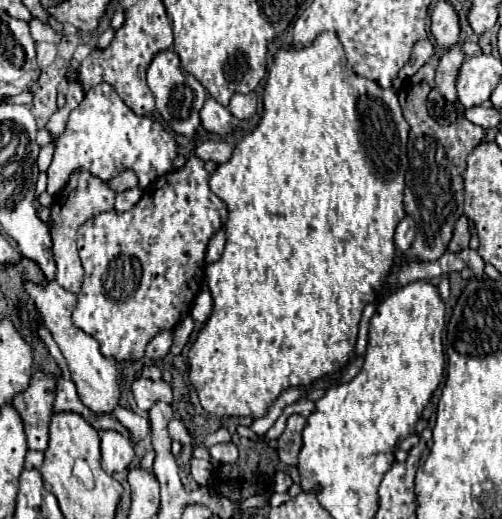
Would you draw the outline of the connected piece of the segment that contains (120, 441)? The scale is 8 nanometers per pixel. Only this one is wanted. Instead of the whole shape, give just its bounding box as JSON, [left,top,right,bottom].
[101,431,135,475]

